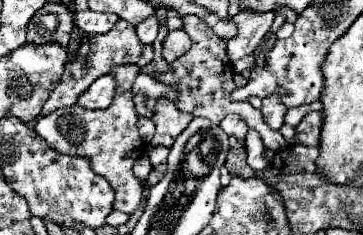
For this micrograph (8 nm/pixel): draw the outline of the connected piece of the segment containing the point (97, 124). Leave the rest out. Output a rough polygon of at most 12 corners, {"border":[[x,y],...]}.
{"border":[[140,67],[112,68],[108,109],[56,109],[36,133],[58,153],[84,155],[134,213],[144,153],[130,87]]}

